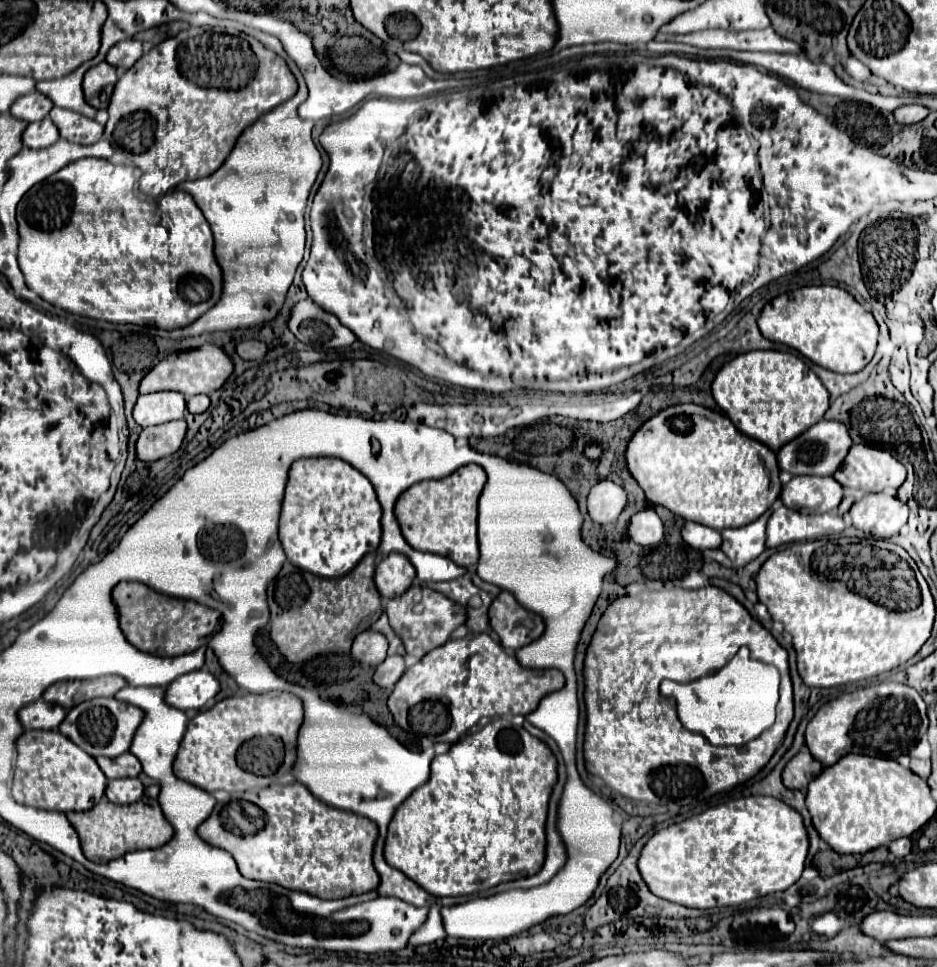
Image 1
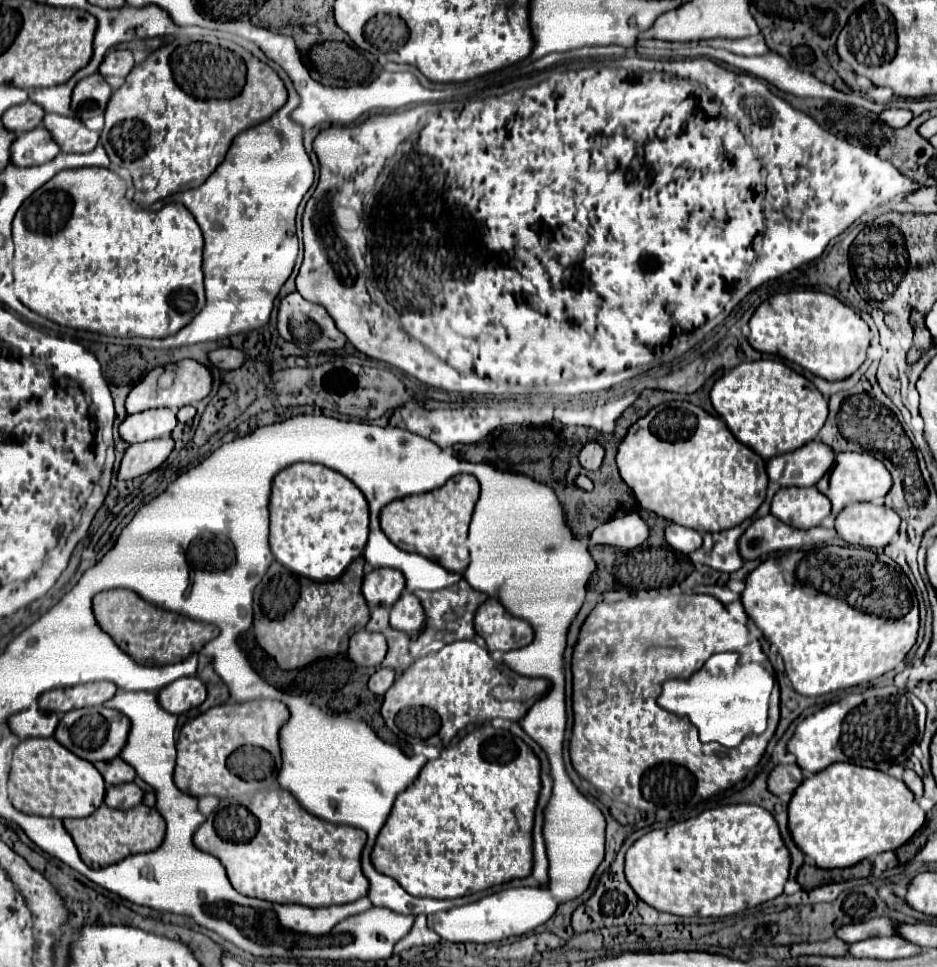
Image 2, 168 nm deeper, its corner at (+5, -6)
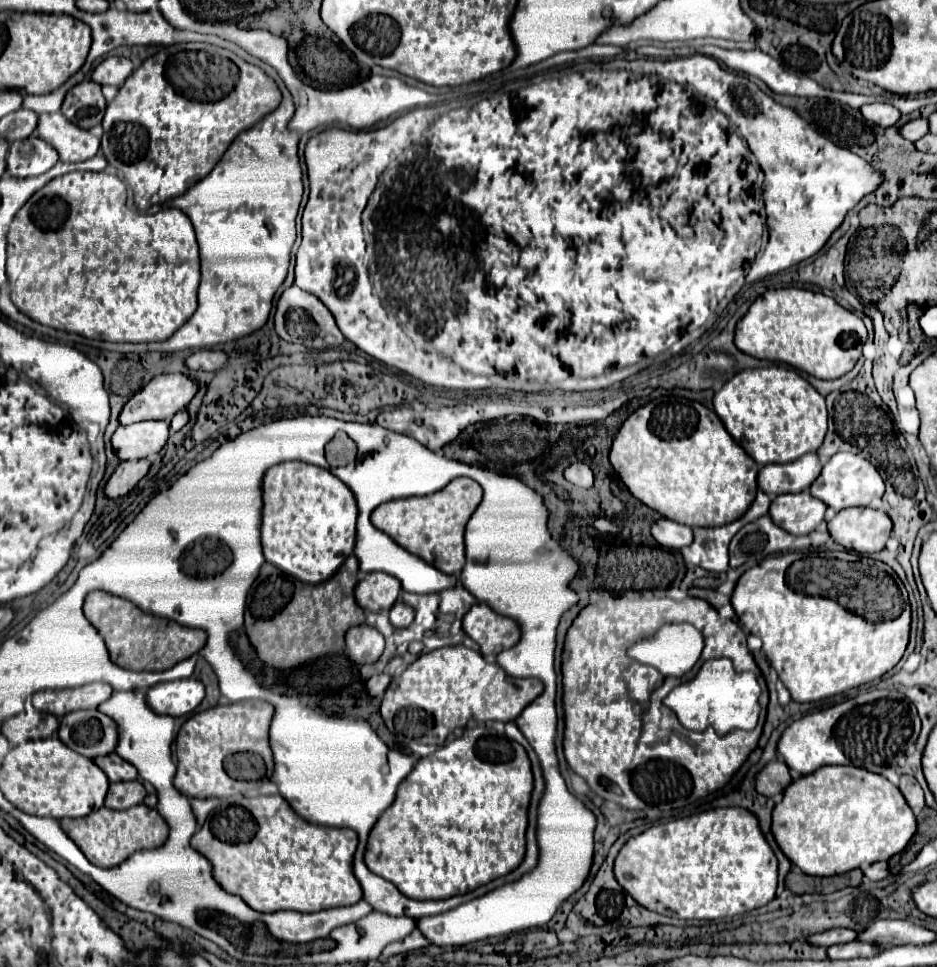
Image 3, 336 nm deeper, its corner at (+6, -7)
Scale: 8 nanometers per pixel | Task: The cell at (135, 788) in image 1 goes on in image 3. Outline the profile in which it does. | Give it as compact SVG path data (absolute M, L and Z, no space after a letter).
M117 782L109 786L109 794L105 798L105 806L111 810L127 810L131 806L141 804L145 798L143 784L135 782Z

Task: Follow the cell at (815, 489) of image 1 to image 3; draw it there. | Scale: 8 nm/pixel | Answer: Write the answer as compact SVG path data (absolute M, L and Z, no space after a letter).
M809 492L797 494L781 494L773 498L769 514L777 526L791 534L809 534L813 532L825 518L827 504Z

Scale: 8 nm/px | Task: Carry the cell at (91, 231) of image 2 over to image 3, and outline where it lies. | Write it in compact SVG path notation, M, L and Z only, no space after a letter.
M71 172L63 174L49 184L45 184L27 204L15 214L15 220L9 226L7 234L7 252L5 252L5 274L9 276L9 292L11 300L19 304L21 312L27 312L39 324L47 324L57 330L75 332L95 340L107 342L161 342L173 336L197 310L197 286L200 284L200 256L197 248L197 238L191 220L179 212L177 208L165 208L157 214L141 214L131 212L125 204L125 184L115 174L105 172Z

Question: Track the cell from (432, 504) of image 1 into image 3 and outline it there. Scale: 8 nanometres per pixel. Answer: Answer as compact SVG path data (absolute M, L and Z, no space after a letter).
M455 478L435 494L427 494L421 498L401 498L381 504L379 508L375 508L371 522L375 528L391 536L399 546L403 546L411 554L417 554L437 570L445 574L457 574L465 564L465 524L479 506L481 498L483 490L475 480Z

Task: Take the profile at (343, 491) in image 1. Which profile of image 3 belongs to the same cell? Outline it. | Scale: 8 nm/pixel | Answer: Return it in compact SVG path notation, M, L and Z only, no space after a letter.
M305 462L271 466L263 480L261 544L265 560L311 584L329 580L353 554L357 514L353 492L329 470Z

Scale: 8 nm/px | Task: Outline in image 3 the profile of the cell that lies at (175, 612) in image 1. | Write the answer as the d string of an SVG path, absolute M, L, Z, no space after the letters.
M89 592L83 606L85 618L97 628L107 644L111 660L127 670L167 670L177 662L197 654L207 640L205 630L187 628L169 618L159 618L141 610L141 630L139 630L139 608L119 596L109 592Z

